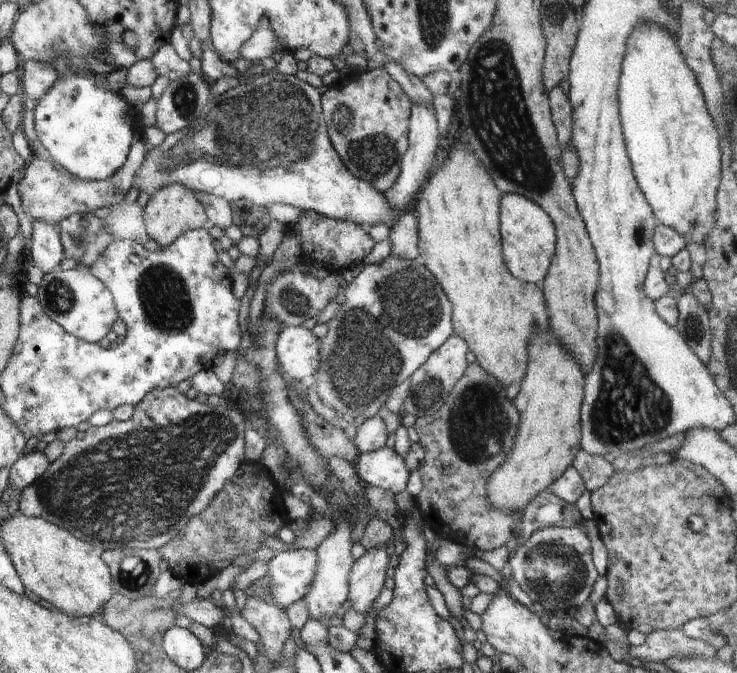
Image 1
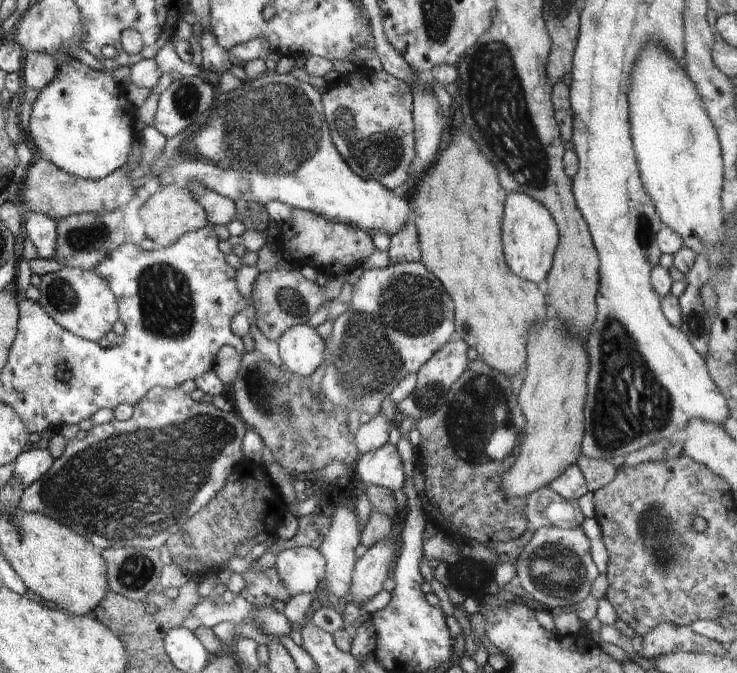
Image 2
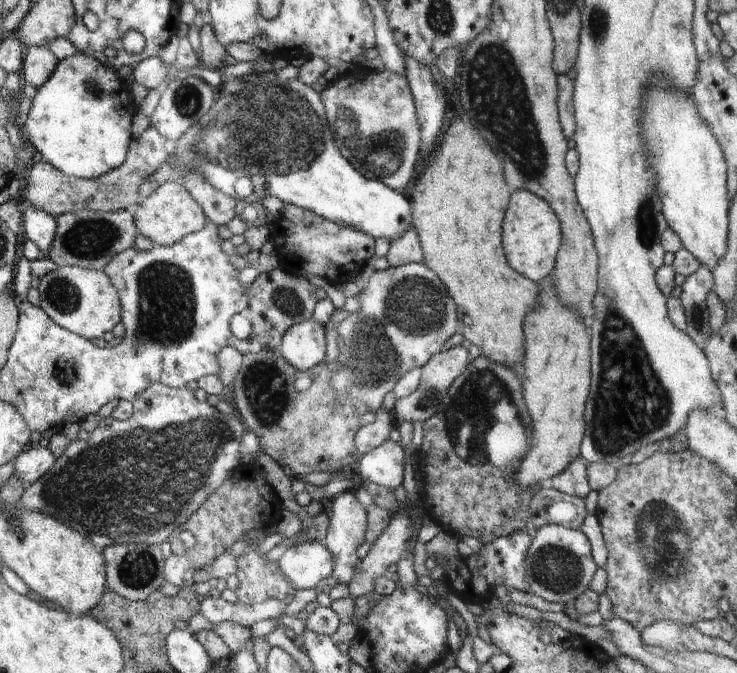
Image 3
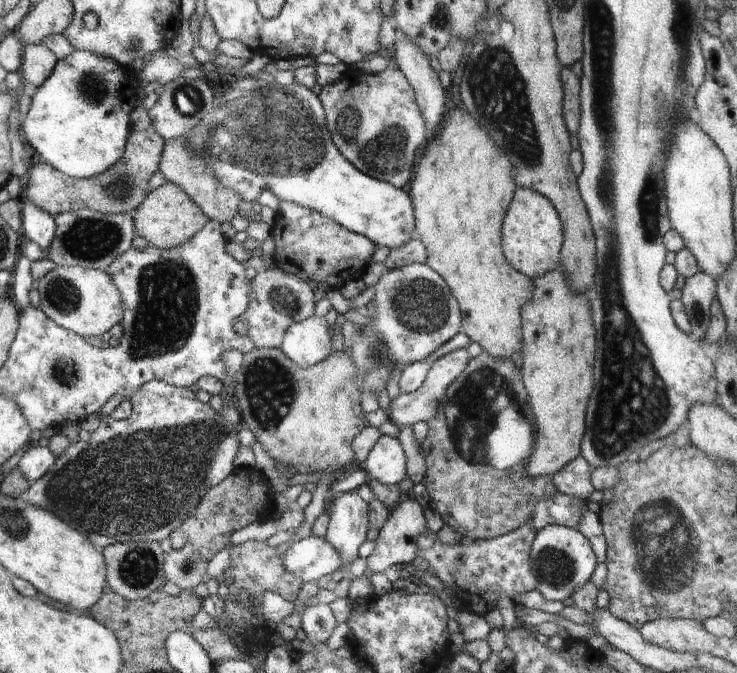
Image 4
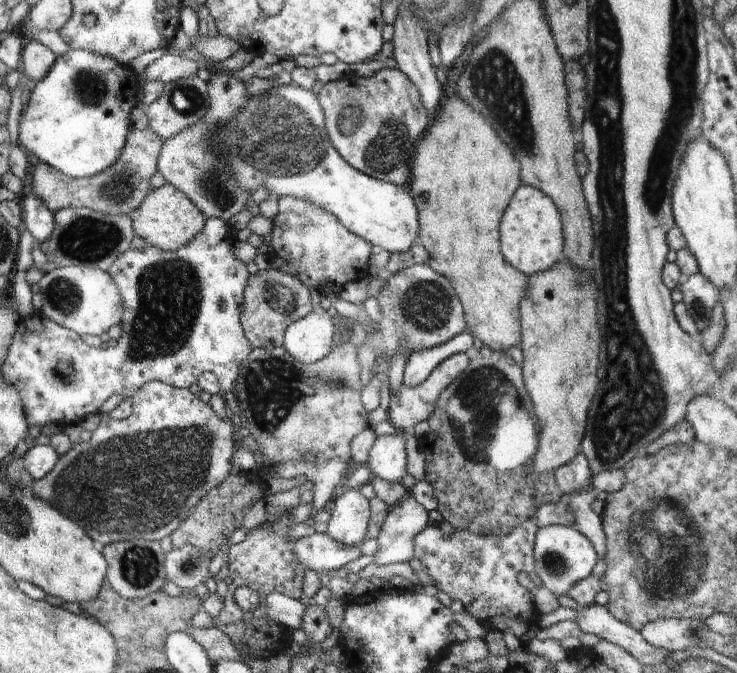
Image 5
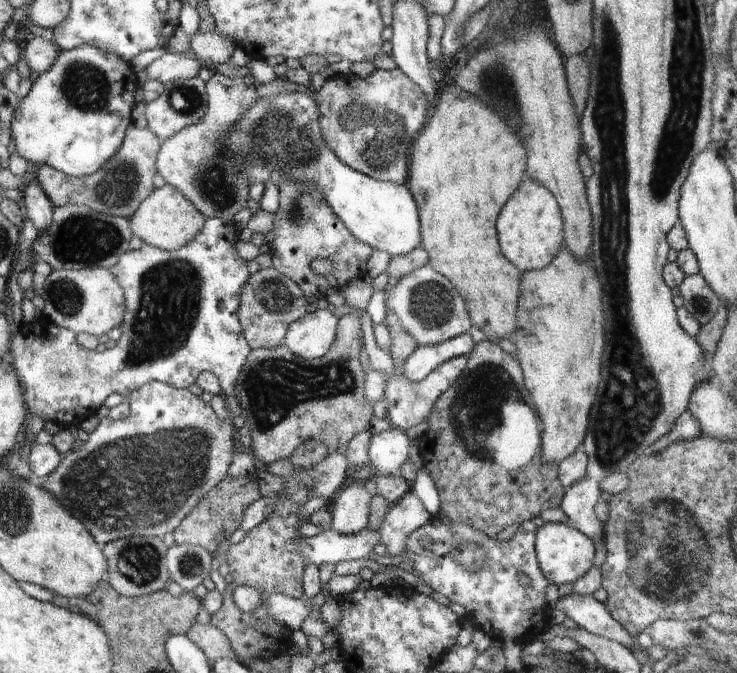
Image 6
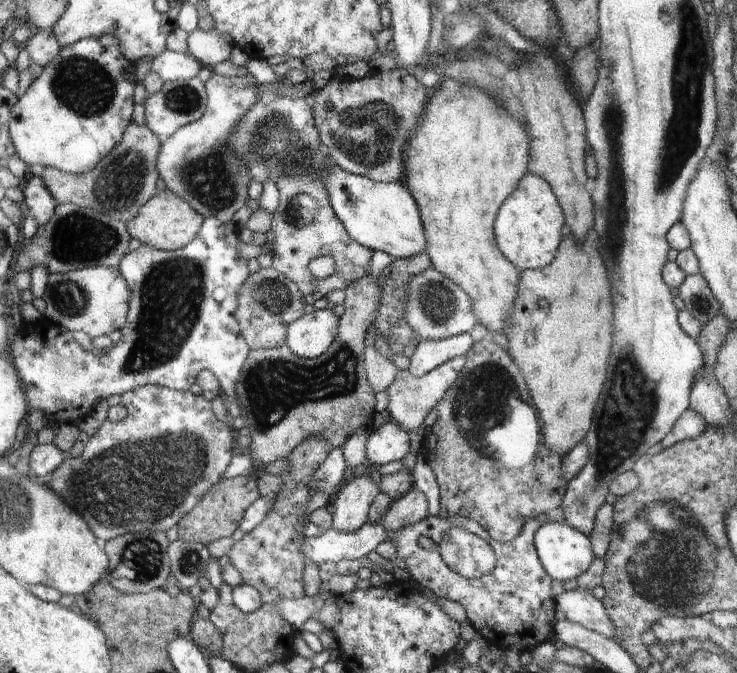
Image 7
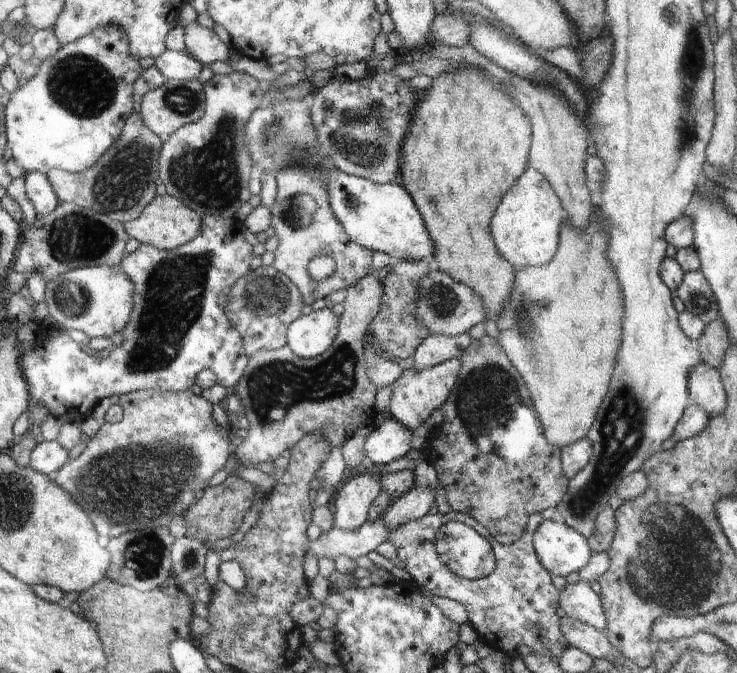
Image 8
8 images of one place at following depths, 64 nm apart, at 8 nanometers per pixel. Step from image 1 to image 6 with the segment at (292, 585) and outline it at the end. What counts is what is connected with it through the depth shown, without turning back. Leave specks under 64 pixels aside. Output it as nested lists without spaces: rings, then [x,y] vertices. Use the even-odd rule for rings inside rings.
[[[330,527],[316,536],[302,537],[300,552],[308,564],[337,564],[340,560],[368,559],[374,545],[381,542],[379,529],[366,527],[355,535],[343,535]]]

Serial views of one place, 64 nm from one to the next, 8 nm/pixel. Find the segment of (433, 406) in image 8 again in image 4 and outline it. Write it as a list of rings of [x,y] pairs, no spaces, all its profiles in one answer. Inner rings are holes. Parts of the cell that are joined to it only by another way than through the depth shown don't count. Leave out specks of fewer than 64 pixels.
[[[458,349],[436,359],[420,388],[409,393],[401,392],[391,402],[390,409],[387,412],[391,422],[399,428],[412,427],[416,422],[420,422],[420,420],[428,422],[431,418],[434,418],[440,408],[440,403],[444,398],[446,389],[460,376],[463,370],[466,370],[470,359],[466,349]]]

